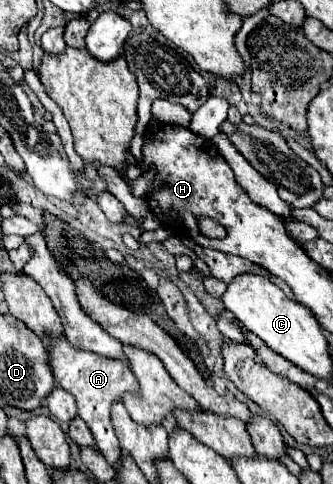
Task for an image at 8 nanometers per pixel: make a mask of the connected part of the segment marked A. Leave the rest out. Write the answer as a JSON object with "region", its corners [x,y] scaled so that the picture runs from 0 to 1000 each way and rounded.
{"region":[[[150,698],[144,752],[162,769],[174,798],[186,798],[210,814],[222,814],[228,839],[234,839],[234,860],[276,888],[294,930],[318,942],[318,950],[336,963],[348,963],[366,930],[360,930],[360,917],[348,909],[348,897],[342,897],[342,884],[330,872],[330,835],[348,822],[360,826],[372,810],[396,810],[396,814],[414,810],[414,789],[408,789],[396,764],[372,748],[354,748],[342,740],[306,740],[282,727],[216,719],[210,707],[198,707],[198,698]]]}

